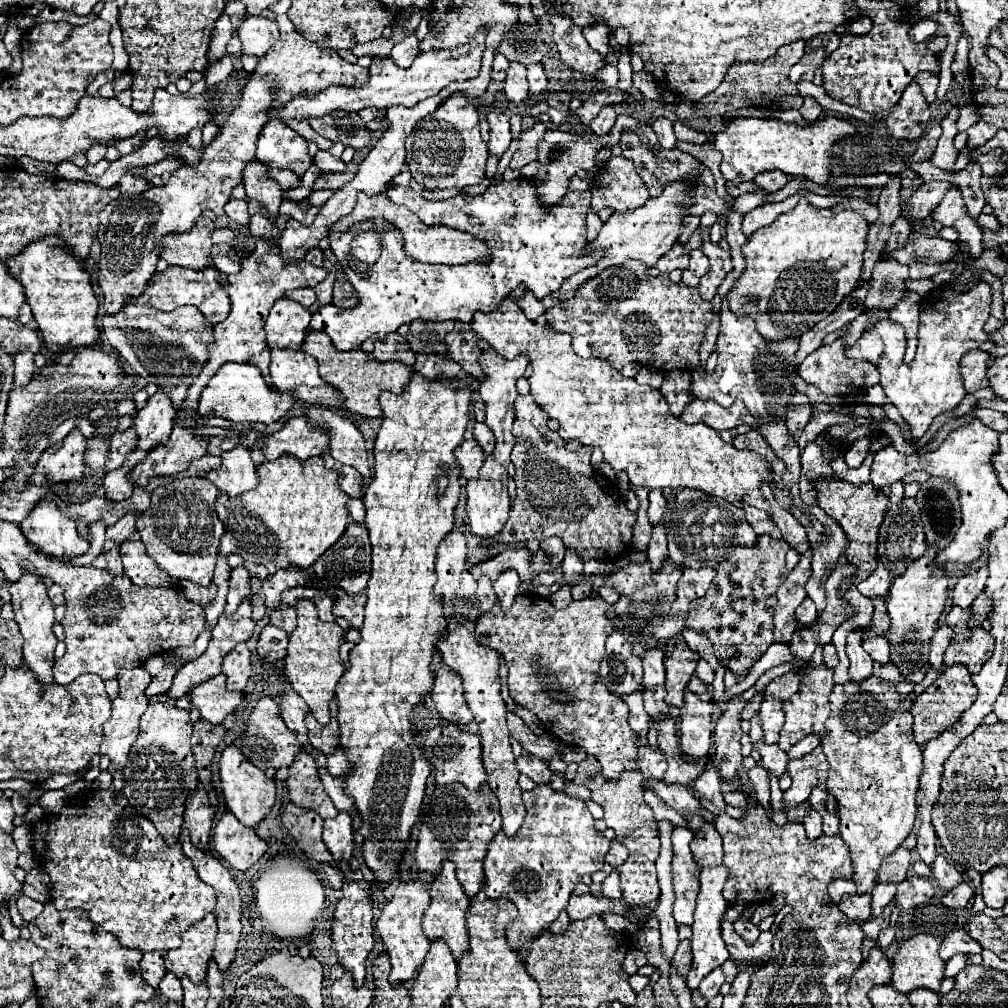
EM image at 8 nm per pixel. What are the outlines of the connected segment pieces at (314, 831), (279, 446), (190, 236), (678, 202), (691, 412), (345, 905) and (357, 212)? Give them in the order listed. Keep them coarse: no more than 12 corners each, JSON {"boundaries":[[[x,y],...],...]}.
{"boundaries":[[[287,804],[281,820],[299,850],[333,862],[317,812]],[[305,416],[289,418],[265,436],[269,462],[281,454],[307,460],[327,454],[329,438],[309,430]],[[199,216],[191,232],[163,238],[159,258],[203,270],[215,226]],[[697,170],[645,206],[613,212],[591,250],[605,252],[561,290],[517,300],[529,320],[629,258],[655,266],[683,232]],[[693,400],[679,416],[713,430],[741,424],[757,428],[743,402],[723,408],[713,400]],[[365,880],[343,884],[331,938],[363,986],[375,928]],[[361,194],[331,232],[385,218],[405,236],[405,252],[431,264],[485,260],[473,234],[425,226],[411,210]]]}

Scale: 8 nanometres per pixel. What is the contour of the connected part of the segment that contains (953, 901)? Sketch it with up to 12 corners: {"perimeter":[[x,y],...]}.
{"perimeter":[[967,882],[941,898],[947,908],[965,908],[973,890]]}

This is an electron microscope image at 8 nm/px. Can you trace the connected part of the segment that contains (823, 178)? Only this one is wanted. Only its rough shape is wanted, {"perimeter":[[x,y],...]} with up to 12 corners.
{"perimeter":[[735,118],[715,134],[733,184],[781,170],[821,186],[853,124]]}

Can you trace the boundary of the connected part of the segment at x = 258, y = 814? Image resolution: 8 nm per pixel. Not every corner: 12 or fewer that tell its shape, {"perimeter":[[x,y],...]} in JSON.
{"perimeter":[[231,744],[219,760],[227,808],[249,828],[275,804],[275,782]]}

